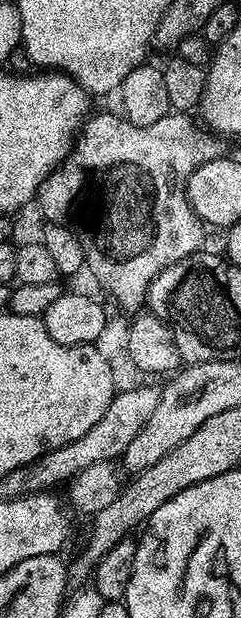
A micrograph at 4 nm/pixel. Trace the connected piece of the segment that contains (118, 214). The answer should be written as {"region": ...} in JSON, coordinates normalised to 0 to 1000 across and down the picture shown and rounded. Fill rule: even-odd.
{"region":[[[710,180],[689,184],[680,193],[647,193],[647,199],[614,199],[614,206],[564,206],[564,199],[531,199],[519,189],[473,183],[407,183],[361,194],[340,204],[290,246],[286,254],[228,273],[224,280],[183,294],[170,306],[158,307],[149,320],[154,330],[174,330],[174,345],[191,350],[195,359],[228,364],[286,364],[307,372],[307,379],[332,387],[332,393],[349,400],[349,413],[357,414],[353,434],[390,440],[390,448],[473,479],[473,487],[506,500],[568,502],[573,492],[610,485],[622,472],[622,461],[676,439],[705,429],[722,429],[747,419],[788,416],[797,411],[826,408],[842,401],[838,396],[838,371],[846,372],[846,359],[813,348],[813,341],[788,332],[788,319],[772,314],[772,293],[813,277],[813,270],[830,270],[851,261],[871,261],[896,252],[888,241],[892,217],[867,207],[817,202],[801,196],[801,188],[776,186],[755,180]]]}

